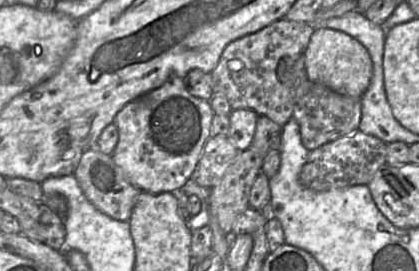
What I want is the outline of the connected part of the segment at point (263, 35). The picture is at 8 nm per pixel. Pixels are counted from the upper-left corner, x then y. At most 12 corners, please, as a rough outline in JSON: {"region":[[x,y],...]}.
{"region":[[286,18],[229,43],[213,93],[284,126],[293,115],[278,79],[314,33]]}

